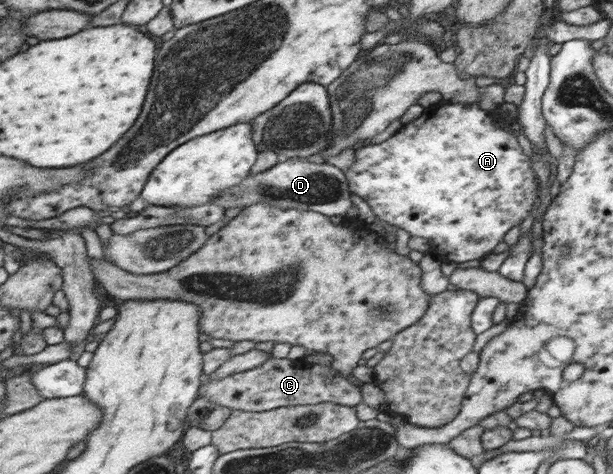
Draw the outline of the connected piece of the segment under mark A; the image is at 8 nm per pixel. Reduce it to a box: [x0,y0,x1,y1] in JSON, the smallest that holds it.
[343,101,536,262]

